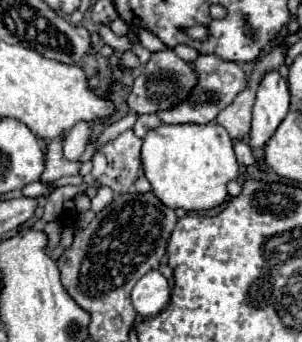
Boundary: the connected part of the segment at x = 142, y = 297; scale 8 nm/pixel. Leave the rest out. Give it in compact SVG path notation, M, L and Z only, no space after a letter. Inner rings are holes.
M150 270L148 274L144 274L132 290L132 304L142 318L156 316L160 310L164 310L168 300L170 286L158 270Z

